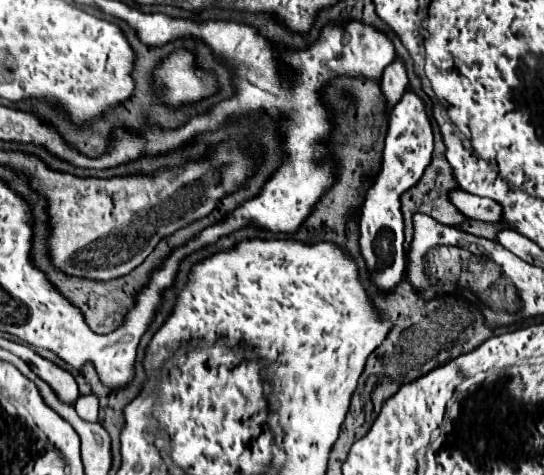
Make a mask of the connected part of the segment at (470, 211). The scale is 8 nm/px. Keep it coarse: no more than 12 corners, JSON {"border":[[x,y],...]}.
{"border":[[462,189],[448,193],[454,207],[472,219],[500,221],[496,201]]}

